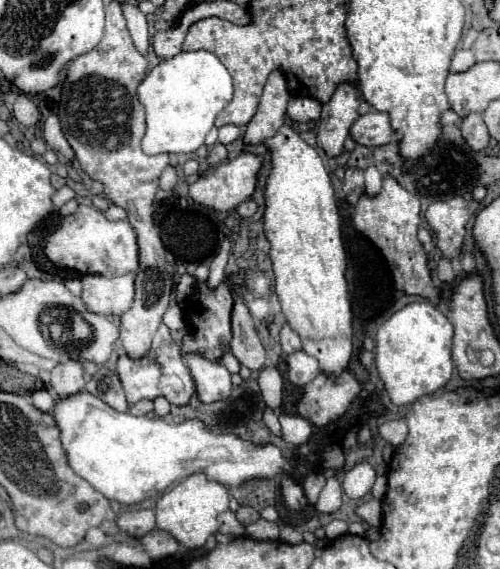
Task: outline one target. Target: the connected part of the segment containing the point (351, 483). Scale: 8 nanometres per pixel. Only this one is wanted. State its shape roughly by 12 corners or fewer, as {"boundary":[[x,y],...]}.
{"boundary":[[356,463],[344,477],[350,499],[370,493],[376,471]]}

